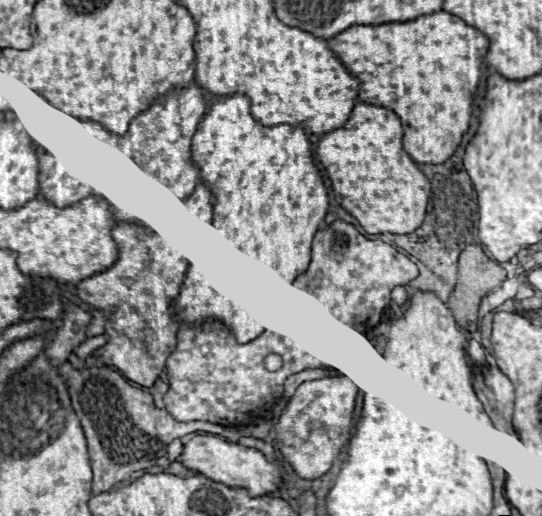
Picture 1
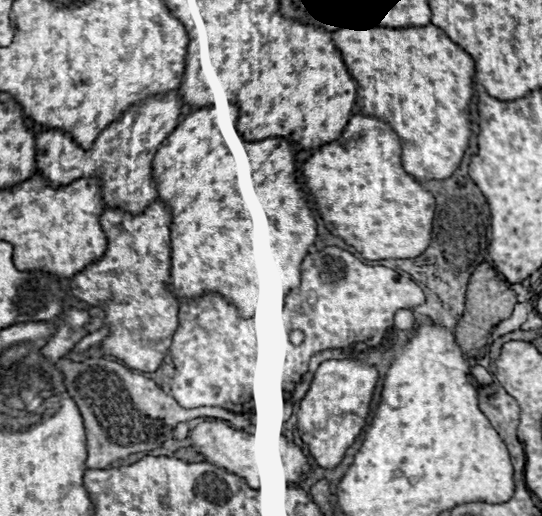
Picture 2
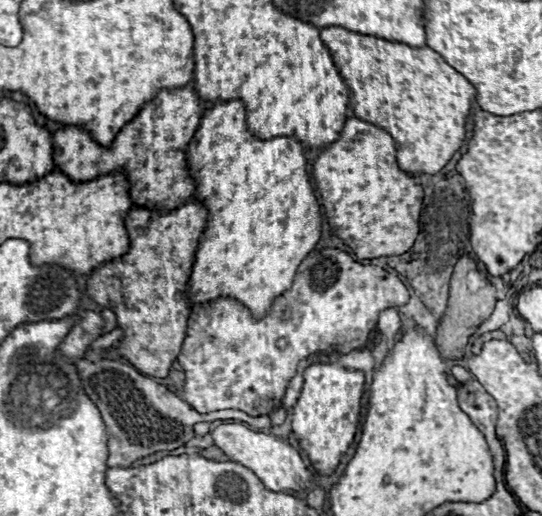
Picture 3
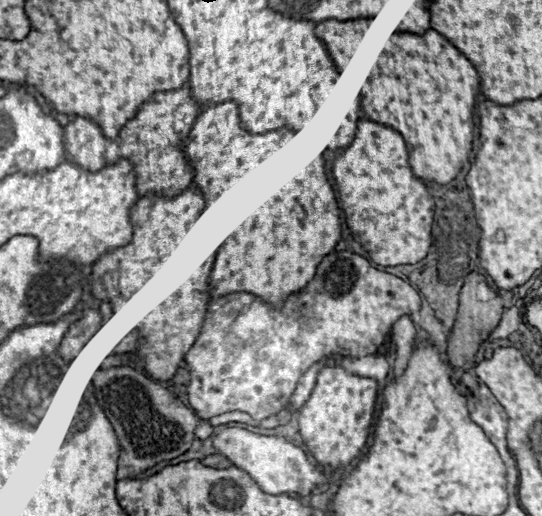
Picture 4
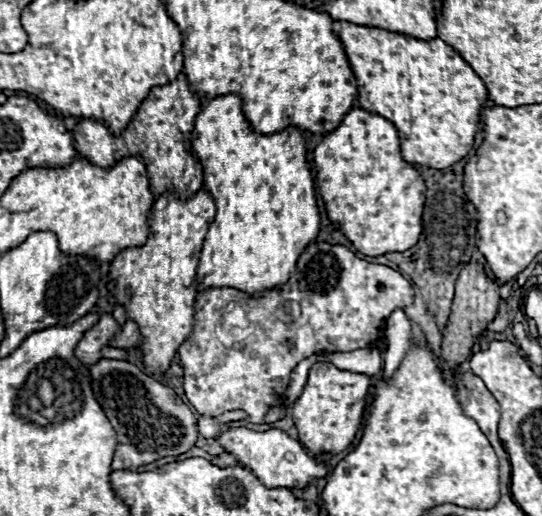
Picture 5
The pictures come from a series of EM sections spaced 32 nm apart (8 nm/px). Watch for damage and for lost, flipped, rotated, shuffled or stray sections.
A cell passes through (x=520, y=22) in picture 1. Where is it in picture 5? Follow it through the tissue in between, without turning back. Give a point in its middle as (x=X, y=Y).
(x=515, y=38)

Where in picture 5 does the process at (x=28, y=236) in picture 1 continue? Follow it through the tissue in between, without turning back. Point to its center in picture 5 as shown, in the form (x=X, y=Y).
(x=96, y=212)

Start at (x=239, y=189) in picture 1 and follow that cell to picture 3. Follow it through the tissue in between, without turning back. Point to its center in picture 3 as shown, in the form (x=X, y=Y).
(x=264, y=222)

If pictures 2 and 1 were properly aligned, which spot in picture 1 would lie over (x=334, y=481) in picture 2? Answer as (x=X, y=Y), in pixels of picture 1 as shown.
(x=321, y=491)

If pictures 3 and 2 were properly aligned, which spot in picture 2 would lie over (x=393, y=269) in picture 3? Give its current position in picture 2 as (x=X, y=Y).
(x=407, y=273)

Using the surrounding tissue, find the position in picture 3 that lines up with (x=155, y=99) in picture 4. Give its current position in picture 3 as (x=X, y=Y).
(x=159, y=96)

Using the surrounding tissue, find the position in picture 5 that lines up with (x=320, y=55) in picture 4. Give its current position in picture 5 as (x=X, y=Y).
(x=334, y=53)

